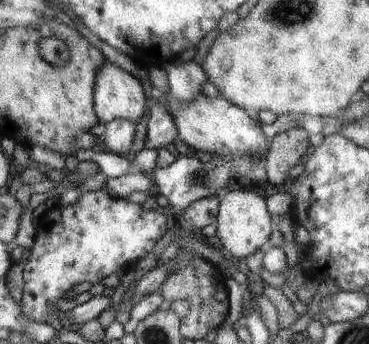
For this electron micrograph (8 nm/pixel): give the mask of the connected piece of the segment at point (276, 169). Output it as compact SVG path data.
M292 128L279 132L270 140L270 147L264 159L270 183L278 186L288 171L298 163L298 159L308 149L308 132L302 128Z

